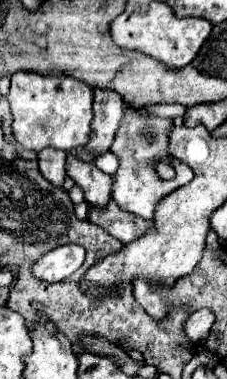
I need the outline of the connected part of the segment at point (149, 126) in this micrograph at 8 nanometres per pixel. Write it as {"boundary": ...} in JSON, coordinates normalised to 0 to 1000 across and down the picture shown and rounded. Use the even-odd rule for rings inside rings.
{"boundary":[[[555,277],[555,298],[529,319],[520,346],[511,346],[511,367],[485,388],[485,398],[520,414],[520,430],[529,430],[520,451],[511,451],[502,488],[493,488],[493,525],[511,530],[511,541],[529,551],[555,551],[555,557],[573,557],[590,567],[617,567],[634,578],[670,578],[678,573],[678,546],[714,520],[731,520],[740,509],[758,509],[784,493],[846,478],[846,467],[855,467],[846,446],[819,430],[767,420],[744,404],[744,346],[758,335],[767,335],[758,314],[714,314],[714,309],[687,309],[687,303],[634,309],[634,288],[599,288],[581,277]],[[740,417],[758,420],[775,467],[749,472],[749,478],[722,478],[722,472],[696,467],[678,430],[714,427]]]}

